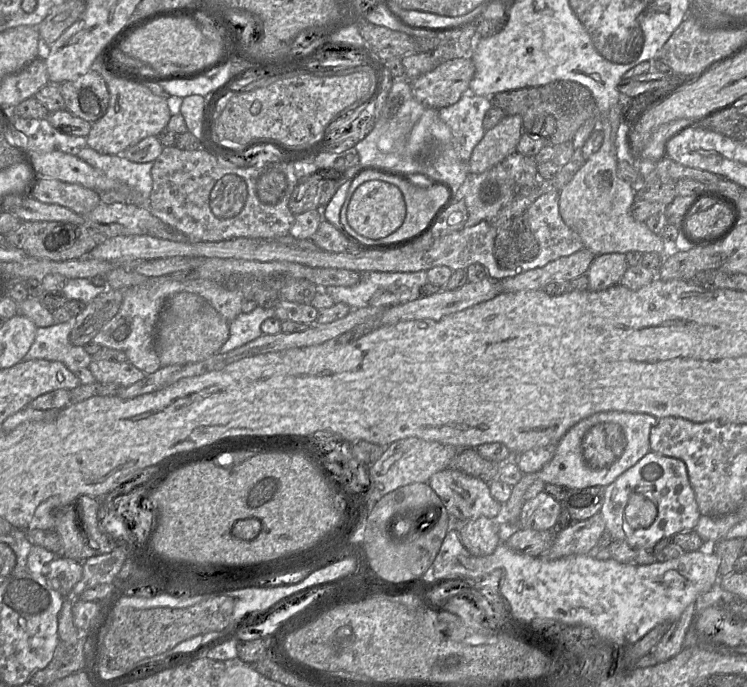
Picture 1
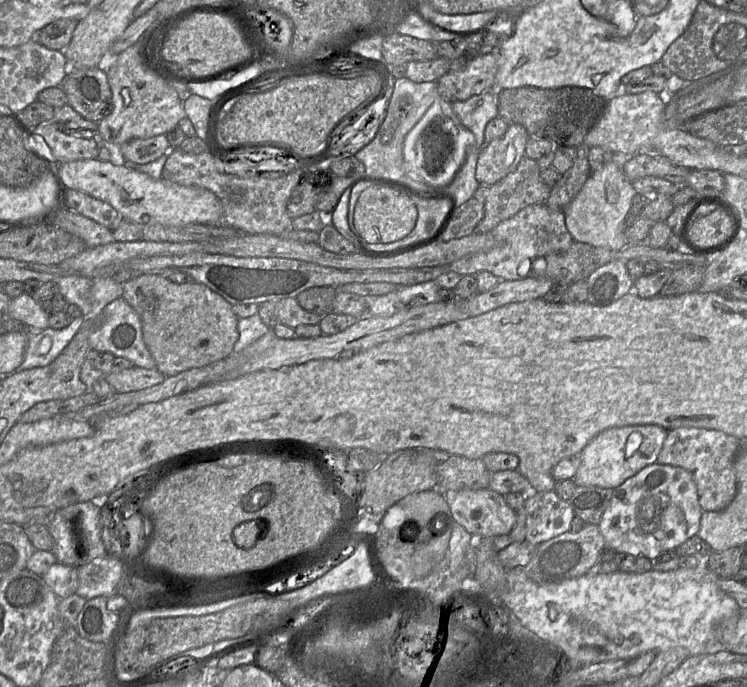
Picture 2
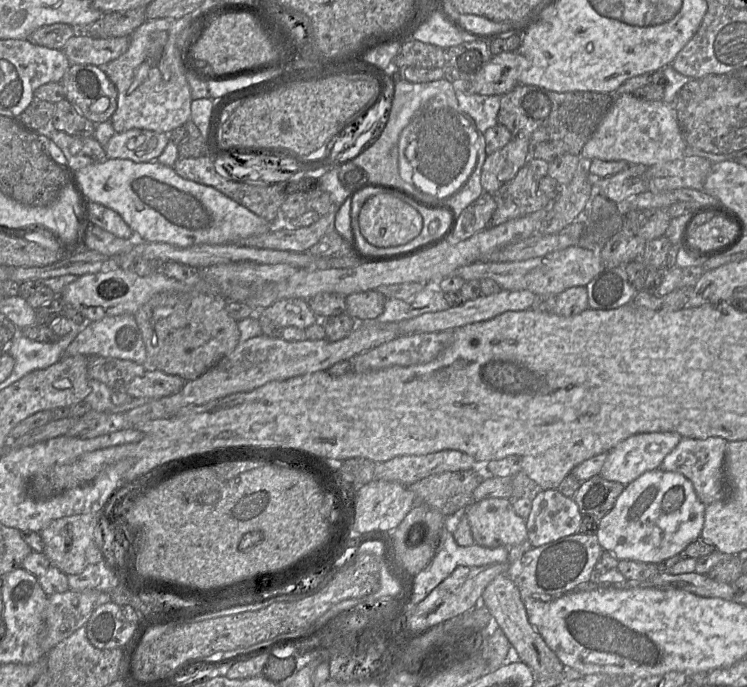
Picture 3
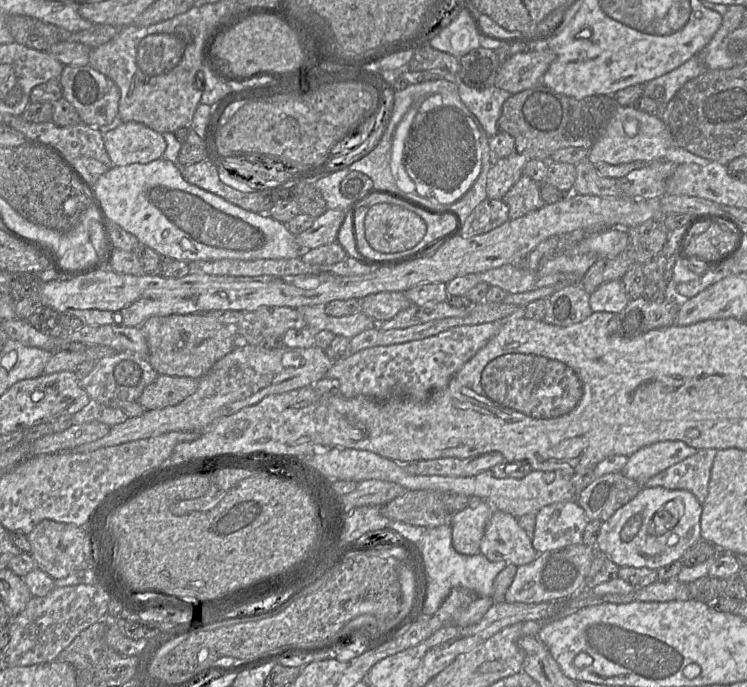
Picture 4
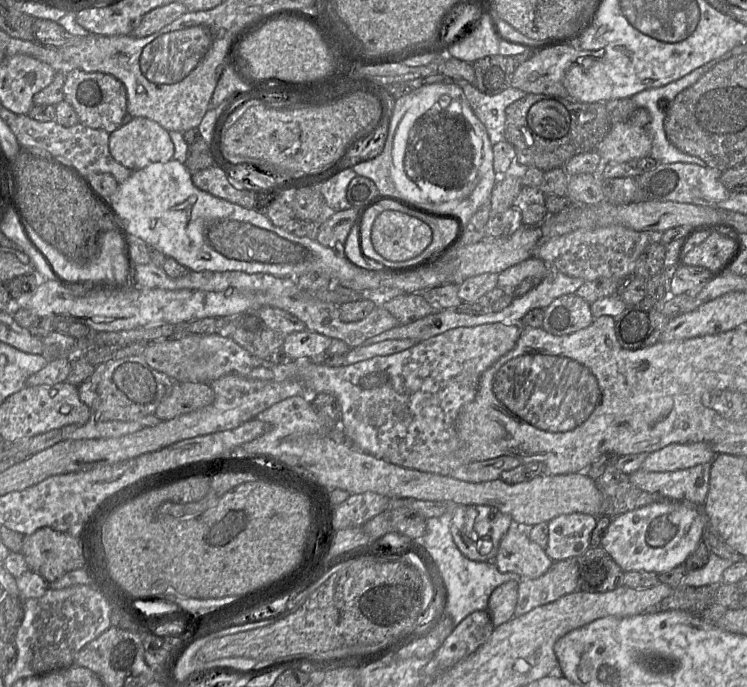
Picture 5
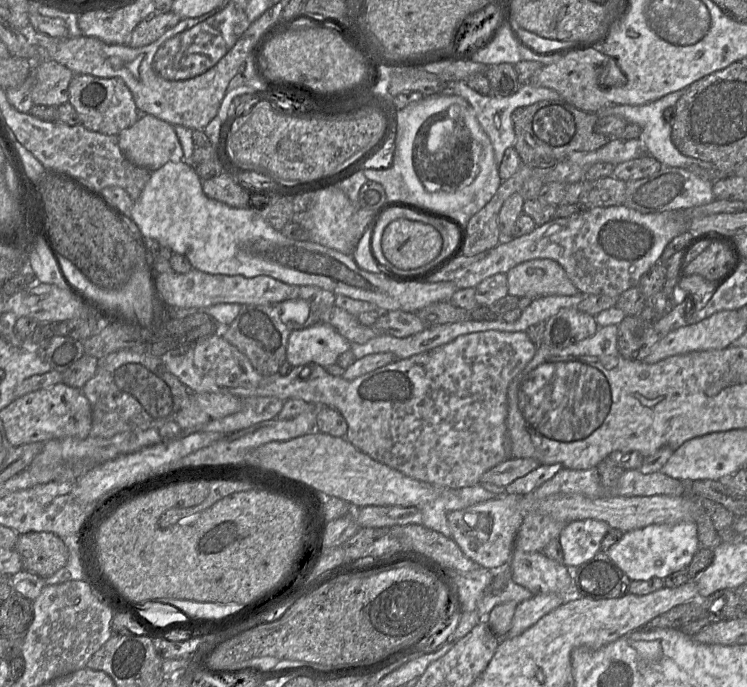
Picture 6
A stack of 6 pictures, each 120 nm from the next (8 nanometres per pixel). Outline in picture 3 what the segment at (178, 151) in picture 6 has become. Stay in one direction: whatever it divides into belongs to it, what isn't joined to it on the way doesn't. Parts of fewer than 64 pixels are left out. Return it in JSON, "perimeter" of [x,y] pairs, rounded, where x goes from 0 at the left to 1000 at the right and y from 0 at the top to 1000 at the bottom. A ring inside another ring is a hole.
{"perimeter":[[[191,188],[154,194],[139,215],[142,231],[167,231],[181,237],[209,234],[226,207],[226,197]]]}

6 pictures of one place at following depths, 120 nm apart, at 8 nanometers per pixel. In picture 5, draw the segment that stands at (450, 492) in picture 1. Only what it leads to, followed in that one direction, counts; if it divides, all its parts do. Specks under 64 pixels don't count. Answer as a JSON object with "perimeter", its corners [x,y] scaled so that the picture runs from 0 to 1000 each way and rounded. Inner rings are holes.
{"perimeter":[[[688,763],[672,783],[661,821],[671,833],[687,833],[716,843],[730,836],[740,815],[730,799],[712,787],[705,771]]]}

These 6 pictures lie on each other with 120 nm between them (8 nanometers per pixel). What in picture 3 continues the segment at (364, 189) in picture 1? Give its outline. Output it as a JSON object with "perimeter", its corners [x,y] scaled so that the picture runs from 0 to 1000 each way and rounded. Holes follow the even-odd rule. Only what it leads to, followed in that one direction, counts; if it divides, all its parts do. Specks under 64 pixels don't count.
{"perimeter":[[[505,281],[491,290],[483,301],[479,328],[493,354],[509,361],[522,361],[544,355],[557,346],[565,335],[566,320],[548,293],[519,281]]]}

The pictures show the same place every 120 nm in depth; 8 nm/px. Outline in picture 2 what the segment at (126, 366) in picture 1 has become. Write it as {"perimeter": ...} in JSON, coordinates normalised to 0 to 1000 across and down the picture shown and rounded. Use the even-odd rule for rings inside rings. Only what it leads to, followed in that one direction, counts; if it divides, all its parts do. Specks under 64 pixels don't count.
{"perimeter":[[[179,531],[175,536],[141,546],[139,550],[153,571],[169,572],[214,559],[222,547],[210,536],[194,537]]]}

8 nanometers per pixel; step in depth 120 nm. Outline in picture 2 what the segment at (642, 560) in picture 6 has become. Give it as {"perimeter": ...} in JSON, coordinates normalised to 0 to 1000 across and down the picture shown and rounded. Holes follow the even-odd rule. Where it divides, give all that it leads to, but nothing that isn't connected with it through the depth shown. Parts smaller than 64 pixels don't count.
{"perimeter":[[[878,672],[822,712],[801,766],[811,796],[877,814],[886,803],[908,798],[932,779],[940,748],[928,691],[916,681]]]}

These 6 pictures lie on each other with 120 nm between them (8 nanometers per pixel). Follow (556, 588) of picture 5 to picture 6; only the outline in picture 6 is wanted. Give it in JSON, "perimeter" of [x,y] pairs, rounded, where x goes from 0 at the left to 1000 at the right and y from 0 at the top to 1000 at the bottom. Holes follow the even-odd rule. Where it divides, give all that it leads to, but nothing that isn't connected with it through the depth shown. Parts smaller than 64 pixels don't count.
{"perimeter":[[[719,865],[692,879],[679,929],[695,926],[727,897],[754,879],[762,869],[746,865]]]}

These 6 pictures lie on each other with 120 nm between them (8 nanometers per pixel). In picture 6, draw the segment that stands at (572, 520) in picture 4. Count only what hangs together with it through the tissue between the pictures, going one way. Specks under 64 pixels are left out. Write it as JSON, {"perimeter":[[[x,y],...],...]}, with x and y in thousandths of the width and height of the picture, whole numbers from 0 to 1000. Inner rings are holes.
{"perimeter":[[[797,755],[759,761],[747,783],[755,806],[754,821],[766,828],[793,814],[805,802],[805,789],[817,769],[811,760]]]}

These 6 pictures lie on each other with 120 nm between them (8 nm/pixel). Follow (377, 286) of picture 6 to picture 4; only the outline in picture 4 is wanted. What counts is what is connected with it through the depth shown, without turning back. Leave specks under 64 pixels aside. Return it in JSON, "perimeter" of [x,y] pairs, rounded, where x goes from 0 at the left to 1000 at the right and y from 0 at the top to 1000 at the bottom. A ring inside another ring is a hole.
{"perimeter":[[[210,231],[197,239],[174,239],[169,242],[153,242],[138,253],[124,271],[127,291],[131,297],[139,317],[149,320],[163,330],[170,338],[178,341],[187,355],[195,357],[212,367],[217,376],[230,376],[248,380],[250,383],[269,378],[293,378],[293,377],[319,377],[319,378],[347,378],[347,377],[391,377],[403,374],[404,362],[382,325],[376,325],[357,311],[345,311],[327,306],[299,288],[274,278],[261,269],[252,266],[242,253],[241,242],[222,231]]]}

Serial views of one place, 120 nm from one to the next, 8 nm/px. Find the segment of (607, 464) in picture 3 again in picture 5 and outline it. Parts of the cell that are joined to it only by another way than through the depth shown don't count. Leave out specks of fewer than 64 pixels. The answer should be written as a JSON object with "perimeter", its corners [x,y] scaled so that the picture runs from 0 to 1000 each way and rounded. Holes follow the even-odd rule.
{"perimeter":[[[941,643],[902,645],[866,661],[858,684],[865,687],[894,687],[953,674],[960,659]]]}

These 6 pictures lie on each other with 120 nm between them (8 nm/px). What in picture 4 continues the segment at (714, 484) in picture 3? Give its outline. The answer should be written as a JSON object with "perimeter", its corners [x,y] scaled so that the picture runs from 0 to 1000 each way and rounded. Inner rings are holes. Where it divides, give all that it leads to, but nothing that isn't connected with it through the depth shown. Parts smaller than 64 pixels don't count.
{"perimeter":[[[936,654],[914,671],[862,700],[861,709],[888,709],[925,716],[940,734],[948,722],[952,684],[960,654]]]}

